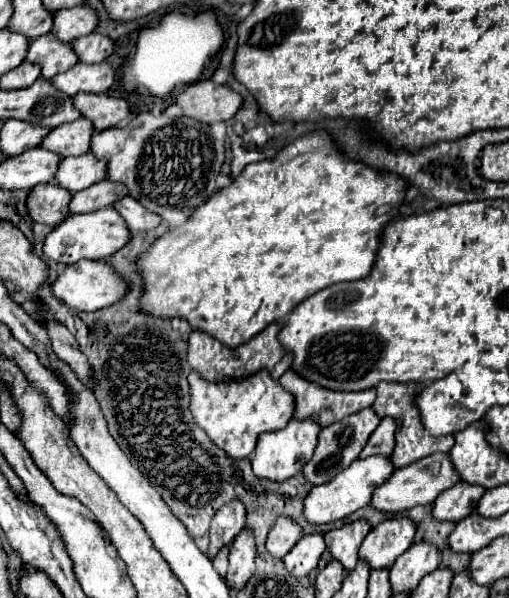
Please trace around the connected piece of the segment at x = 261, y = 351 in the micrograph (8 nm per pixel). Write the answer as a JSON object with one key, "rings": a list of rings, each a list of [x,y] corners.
{"rings":[[[270,325],[268,329],[264,329],[262,333],[258,333],[256,337],[252,337],[248,343],[242,343],[236,349],[228,349],[224,347],[220,341],[200,333],[200,331],[192,331],[190,339],[188,339],[188,365],[192,371],[196,371],[200,377],[204,377],[206,381],[232,381],[232,379],[244,379],[248,375],[254,375],[258,371],[268,371],[274,379],[278,379],[288,365],[292,363],[292,357],[286,355],[286,351],[280,347],[276,335],[278,335],[280,327],[278,325]]]}

